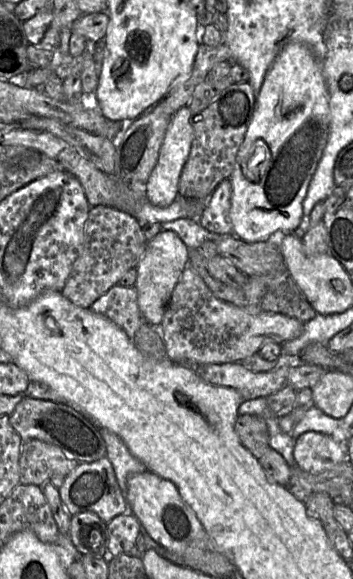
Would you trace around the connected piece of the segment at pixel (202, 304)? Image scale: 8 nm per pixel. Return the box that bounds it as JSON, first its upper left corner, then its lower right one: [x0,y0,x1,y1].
[161,266,304,366]

